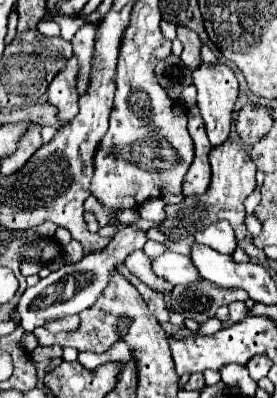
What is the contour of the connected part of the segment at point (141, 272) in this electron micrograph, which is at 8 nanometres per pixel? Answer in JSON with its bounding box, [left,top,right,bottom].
[125,250,173,294]

